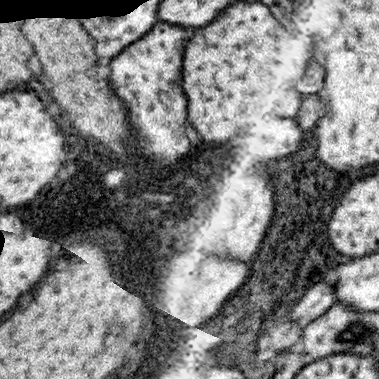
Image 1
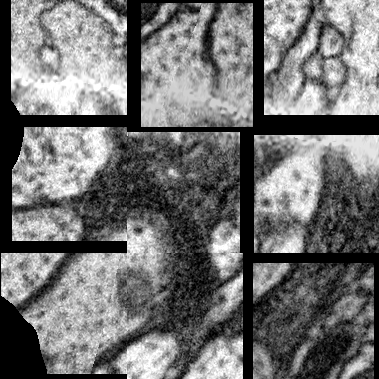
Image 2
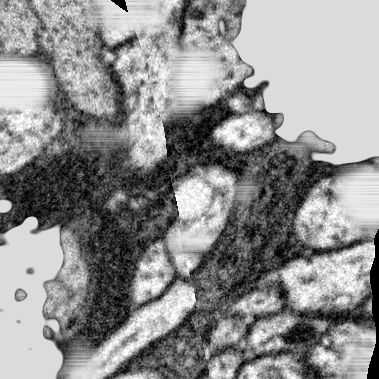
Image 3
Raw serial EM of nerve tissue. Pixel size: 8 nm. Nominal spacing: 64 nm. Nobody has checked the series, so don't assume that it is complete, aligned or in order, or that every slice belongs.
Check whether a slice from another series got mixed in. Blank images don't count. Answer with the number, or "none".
none

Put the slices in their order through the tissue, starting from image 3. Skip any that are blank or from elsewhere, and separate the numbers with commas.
3, 1, 2

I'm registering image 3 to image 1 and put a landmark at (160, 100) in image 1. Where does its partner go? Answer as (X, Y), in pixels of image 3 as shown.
(153, 55)

